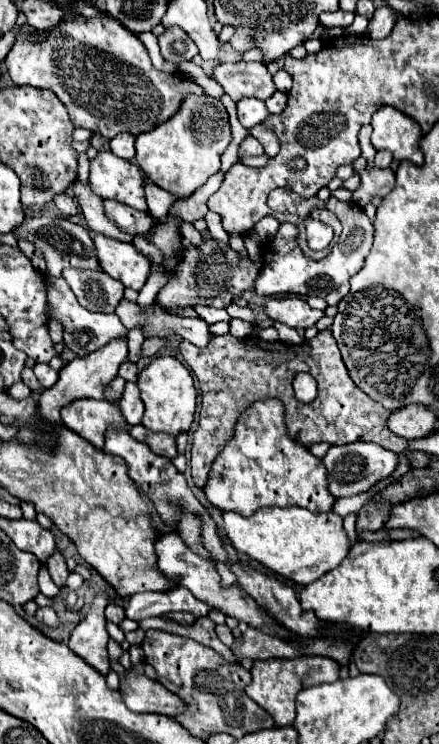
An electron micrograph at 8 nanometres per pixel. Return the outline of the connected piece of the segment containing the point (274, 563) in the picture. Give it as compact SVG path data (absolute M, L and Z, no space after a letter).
M263 507L249 519L231 511L223 513L223 521L225 533L237 551L299 585L309 585L313 579L337 567L351 547L343 519L335 511L313 515L303 507Z

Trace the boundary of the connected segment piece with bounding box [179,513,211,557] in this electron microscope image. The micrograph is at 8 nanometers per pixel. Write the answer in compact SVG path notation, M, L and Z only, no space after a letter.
M185 513L181 517L181 523L179 523L179 529L181 529L181 539L195 551L195 553L201 553L203 557L211 557L209 551L203 549L203 545L199 543L199 521L197 517L193 517L191 513Z

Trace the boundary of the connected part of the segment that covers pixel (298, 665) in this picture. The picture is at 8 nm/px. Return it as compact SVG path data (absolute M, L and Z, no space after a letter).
M311 655L293 657L293 659L265 659L265 661L255 661L251 675L253 675L253 681L247 687L247 695L275 719L275 725L285 727L285 725L291 725L295 719L297 693L311 685L337 681L339 663L329 657L311 657Z

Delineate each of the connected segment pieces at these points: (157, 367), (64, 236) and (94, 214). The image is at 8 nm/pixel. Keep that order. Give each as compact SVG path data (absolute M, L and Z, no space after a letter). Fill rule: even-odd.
M157 357L153 359L137 379L141 391L141 401L145 405L141 425L149 431L163 431L173 437L185 433L193 425L195 407L197 407L197 389L191 373L175 357Z
M33 217L29 221L23 221L23 225L15 229L15 237L31 241L35 247L39 247L43 251L45 261L47 261L47 273L53 277L59 277L65 267L101 271L91 235L87 233L87 229L71 223L65 217L55 217L55 219L53 217Z
M75 179L73 191L75 191L75 199L79 201L81 211L83 211L85 219L87 219L87 225L89 225L95 233L107 235L107 237L117 239L117 241L127 241L127 243L133 241L131 235L119 231L119 229L103 215L103 199L97 197L95 193L91 193L89 185L83 185L83 183L79 183L79 179Z

